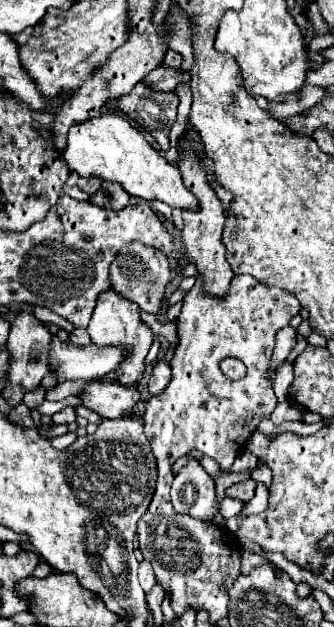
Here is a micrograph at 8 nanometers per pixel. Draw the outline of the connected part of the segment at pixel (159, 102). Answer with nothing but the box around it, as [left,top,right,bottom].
[111,81,179,153]

